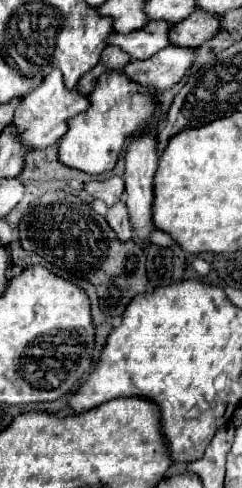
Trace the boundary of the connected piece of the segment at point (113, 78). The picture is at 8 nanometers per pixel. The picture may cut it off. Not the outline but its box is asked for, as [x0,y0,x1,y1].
[58,73,156,175]

